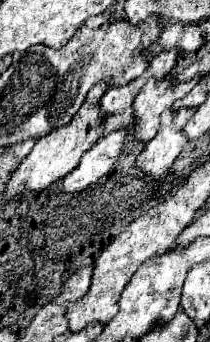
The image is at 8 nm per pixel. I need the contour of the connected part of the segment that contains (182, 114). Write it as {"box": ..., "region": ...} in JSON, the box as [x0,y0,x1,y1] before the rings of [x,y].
{"box":[136,107,194,177],"region":[[[168,107],[162,113],[162,125],[156,133],[156,137],[144,147],[144,151],[138,155],[136,165],[150,177],[160,177],[170,169],[174,159],[180,155],[184,145],[188,143],[188,137],[184,137],[184,125],[194,115],[194,109],[172,109]]]}

